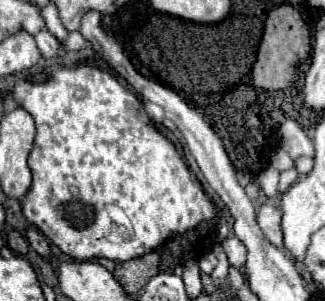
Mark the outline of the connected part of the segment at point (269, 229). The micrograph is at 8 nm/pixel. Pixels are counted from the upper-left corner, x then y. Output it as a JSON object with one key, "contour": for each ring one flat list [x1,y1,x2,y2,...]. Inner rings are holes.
{"contour":[[263,203,257,209,257,223,261,227,261,231,265,233,265,237,277,247,285,251,283,245,283,231,281,231,281,209,269,203]]}

